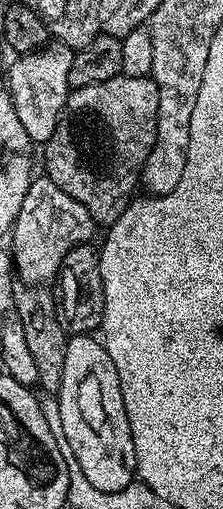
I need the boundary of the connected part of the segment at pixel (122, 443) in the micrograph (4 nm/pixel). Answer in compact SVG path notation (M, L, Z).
M86 334L69 337L66 364L62 368L62 384L58 391L64 442L67 453L78 460L78 468L102 492L118 492L136 478L134 436L122 404L122 388L118 368L106 352L103 341Z

